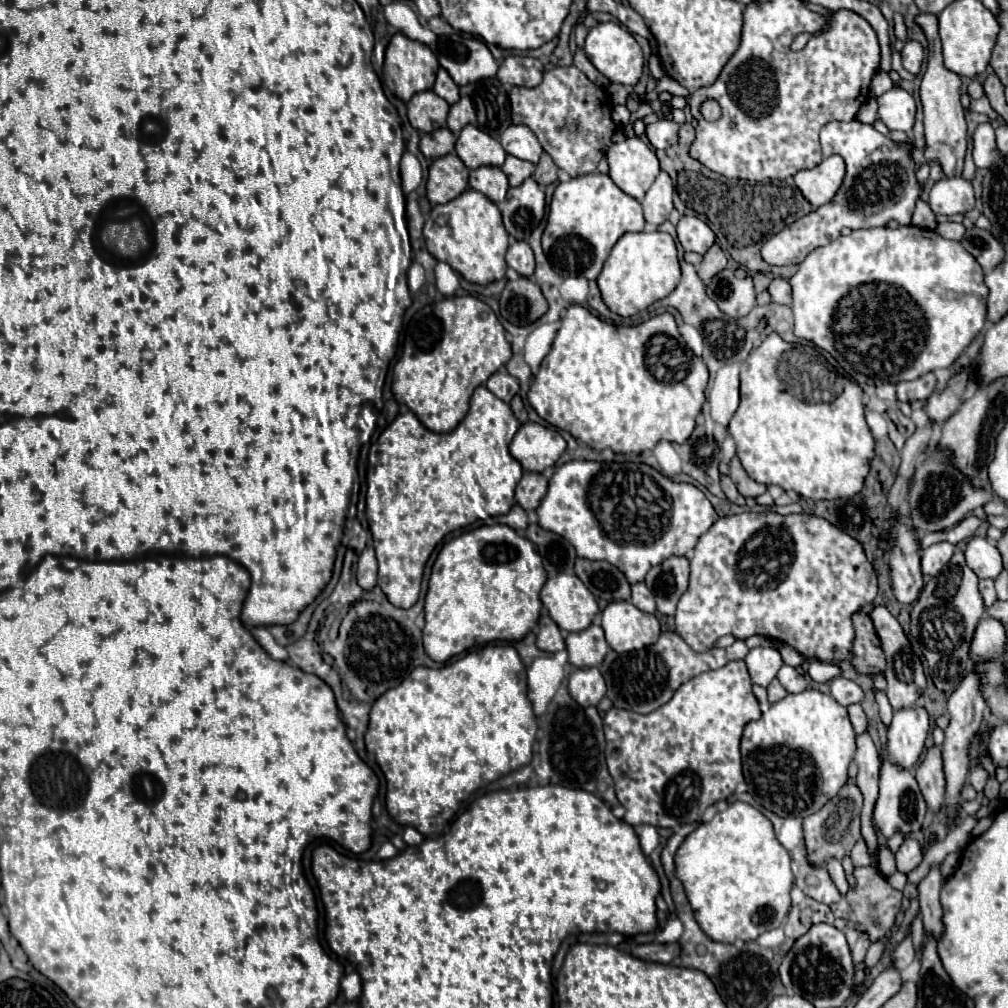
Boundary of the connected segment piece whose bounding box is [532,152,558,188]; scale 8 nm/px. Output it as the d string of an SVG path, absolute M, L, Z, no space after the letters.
M544 152L542 158L540 158L540 162L538 162L538 166L536 166L536 172L534 172L532 178L534 178L542 188L546 188L548 184L556 182L556 174L558 174L556 164L554 164L552 158Z

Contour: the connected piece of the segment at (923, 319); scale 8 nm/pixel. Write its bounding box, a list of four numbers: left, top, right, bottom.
[790,226,986,386]

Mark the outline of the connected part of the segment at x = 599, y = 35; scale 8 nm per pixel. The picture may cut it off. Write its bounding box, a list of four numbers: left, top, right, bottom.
[582,22,644,86]

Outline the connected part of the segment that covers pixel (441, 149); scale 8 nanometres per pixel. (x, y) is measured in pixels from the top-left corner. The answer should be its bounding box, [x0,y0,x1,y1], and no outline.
[420,128,456,158]

